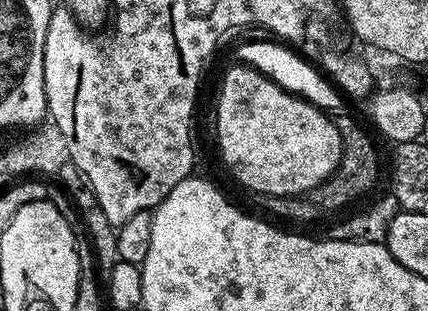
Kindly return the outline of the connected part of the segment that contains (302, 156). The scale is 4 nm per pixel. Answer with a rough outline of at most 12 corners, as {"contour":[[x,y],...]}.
{"contour":[[242,65],[215,135],[237,182],[303,197],[343,135],[328,112]]}

